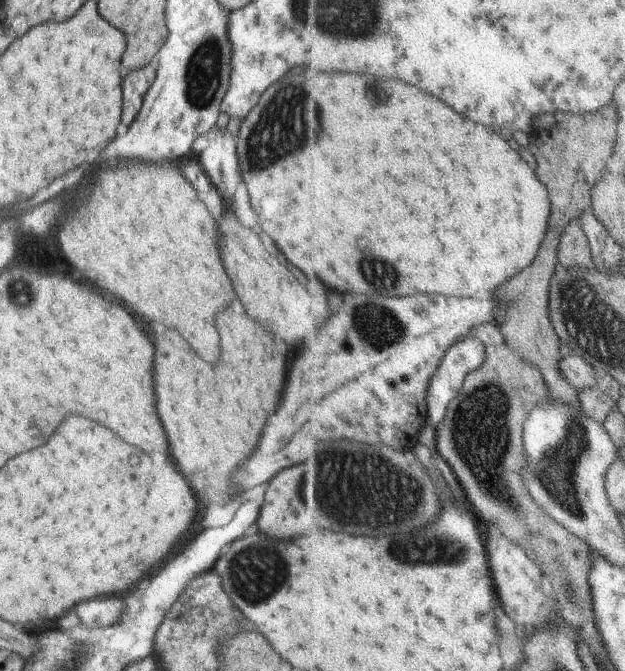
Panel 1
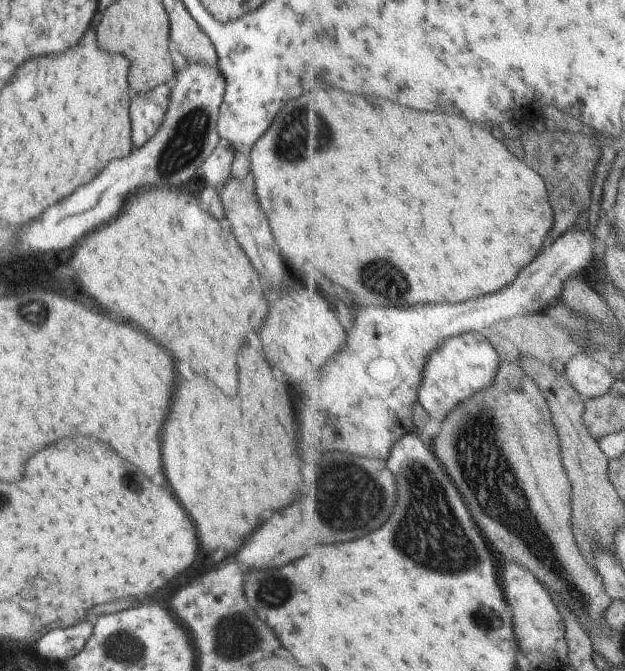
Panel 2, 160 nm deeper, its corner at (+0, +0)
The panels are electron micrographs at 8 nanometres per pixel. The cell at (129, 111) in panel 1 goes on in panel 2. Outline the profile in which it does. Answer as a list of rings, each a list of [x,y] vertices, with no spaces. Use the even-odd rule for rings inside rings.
[[[167,84],[159,85],[145,94],[131,96],[128,108],[130,118],[130,139],[132,146],[138,149],[150,139],[162,123],[170,90]]]

